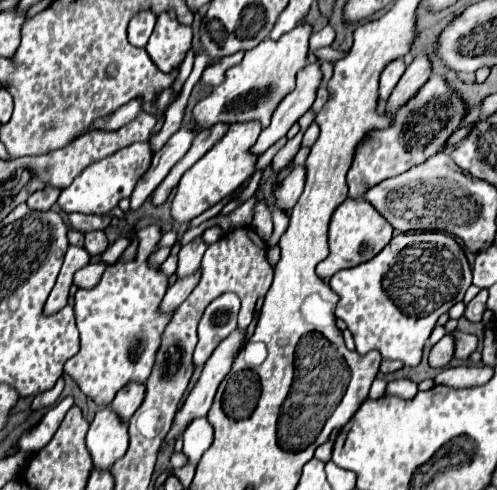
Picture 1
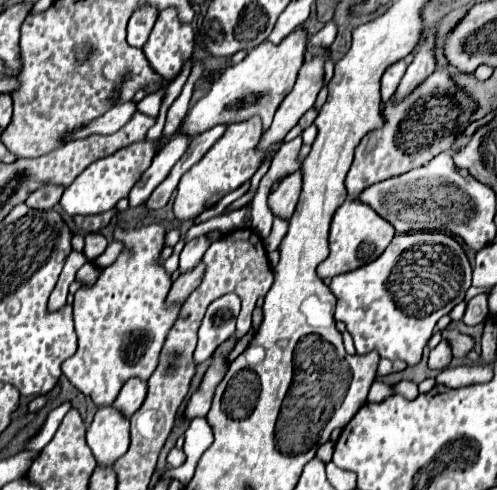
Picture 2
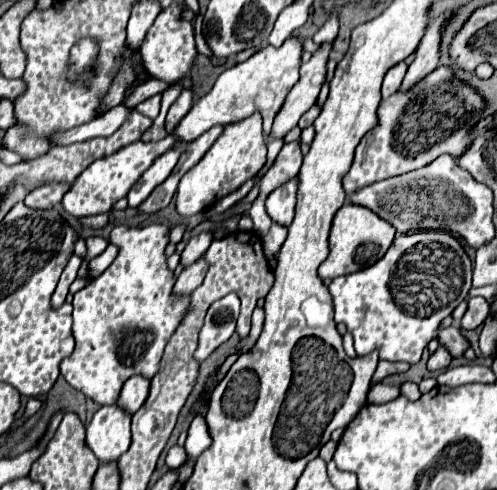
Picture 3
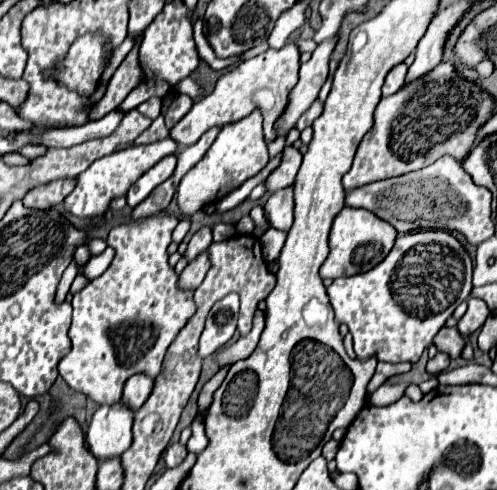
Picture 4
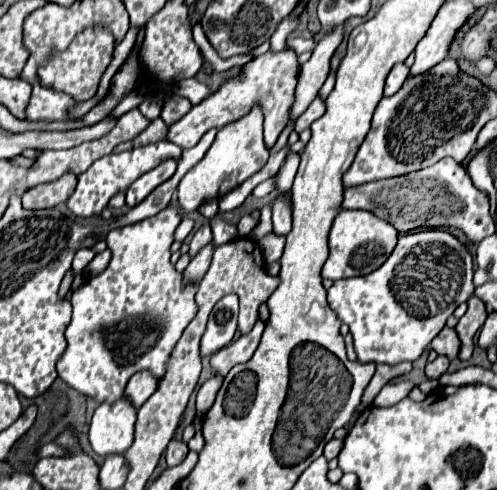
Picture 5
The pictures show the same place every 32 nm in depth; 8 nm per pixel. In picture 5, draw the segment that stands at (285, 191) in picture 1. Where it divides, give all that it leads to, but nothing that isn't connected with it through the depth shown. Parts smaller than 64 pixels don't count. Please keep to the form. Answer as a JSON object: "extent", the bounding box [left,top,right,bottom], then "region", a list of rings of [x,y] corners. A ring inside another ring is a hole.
{"extent":[272,194,292,236],"region":[[[280,194],[280,196],[274,200],[272,222],[274,222],[274,232],[276,232],[276,236],[286,236],[286,234],[290,232],[292,206],[290,206],[290,202],[284,200],[284,194]]]}

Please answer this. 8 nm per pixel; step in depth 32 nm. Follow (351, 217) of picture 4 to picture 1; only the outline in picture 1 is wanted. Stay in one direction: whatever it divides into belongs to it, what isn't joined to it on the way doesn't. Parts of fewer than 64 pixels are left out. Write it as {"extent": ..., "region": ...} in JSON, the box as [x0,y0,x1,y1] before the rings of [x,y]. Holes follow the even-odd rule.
{"extent":[316,198,394,278],"region":[[[346,198],[330,220],[330,254],[326,260],[322,260],[316,268],[320,278],[332,278],[336,272],[344,268],[354,268],[358,264],[364,264],[372,260],[376,254],[382,252],[382,248],[392,240],[394,228],[368,204],[366,200],[352,200]]]}

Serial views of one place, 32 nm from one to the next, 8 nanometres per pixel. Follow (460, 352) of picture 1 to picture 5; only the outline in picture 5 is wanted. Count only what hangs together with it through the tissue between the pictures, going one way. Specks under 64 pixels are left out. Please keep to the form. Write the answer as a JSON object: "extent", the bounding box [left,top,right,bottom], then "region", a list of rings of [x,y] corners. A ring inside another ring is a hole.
{"extent":[430,326,460,360],"region":[[[446,326],[446,328],[440,332],[440,336],[436,336],[436,340],[432,340],[430,348],[436,350],[438,354],[446,356],[448,360],[454,360],[454,358],[458,356],[458,348],[460,348],[460,342],[456,340],[456,330]]]}

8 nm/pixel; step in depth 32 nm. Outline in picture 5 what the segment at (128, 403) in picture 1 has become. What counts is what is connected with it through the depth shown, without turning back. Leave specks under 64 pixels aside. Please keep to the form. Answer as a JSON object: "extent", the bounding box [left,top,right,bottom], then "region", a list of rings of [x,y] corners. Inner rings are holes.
{"extent":[126,370,158,408],"region":[[[142,370],[130,378],[126,386],[126,396],[132,400],[136,408],[140,408],[156,392],[156,388],[158,388],[158,378],[152,372]]]}

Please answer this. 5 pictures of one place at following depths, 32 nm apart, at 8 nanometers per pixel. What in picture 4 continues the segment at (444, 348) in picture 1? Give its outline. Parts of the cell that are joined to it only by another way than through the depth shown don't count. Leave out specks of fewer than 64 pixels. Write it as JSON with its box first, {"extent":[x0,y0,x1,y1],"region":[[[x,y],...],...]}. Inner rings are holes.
{"extent":[426,352,450,374],"region":[[[438,352],[438,354],[428,362],[426,370],[428,370],[428,374],[440,374],[440,372],[444,372],[444,370],[448,368],[448,364],[450,364],[450,358]]]}

